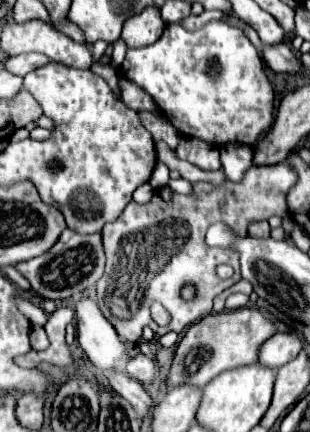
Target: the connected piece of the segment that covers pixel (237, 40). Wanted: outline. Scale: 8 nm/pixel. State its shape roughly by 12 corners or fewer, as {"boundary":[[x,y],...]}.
{"boundary":[[166,25],[120,73],[184,137],[254,145],[274,87],[238,27]]}

